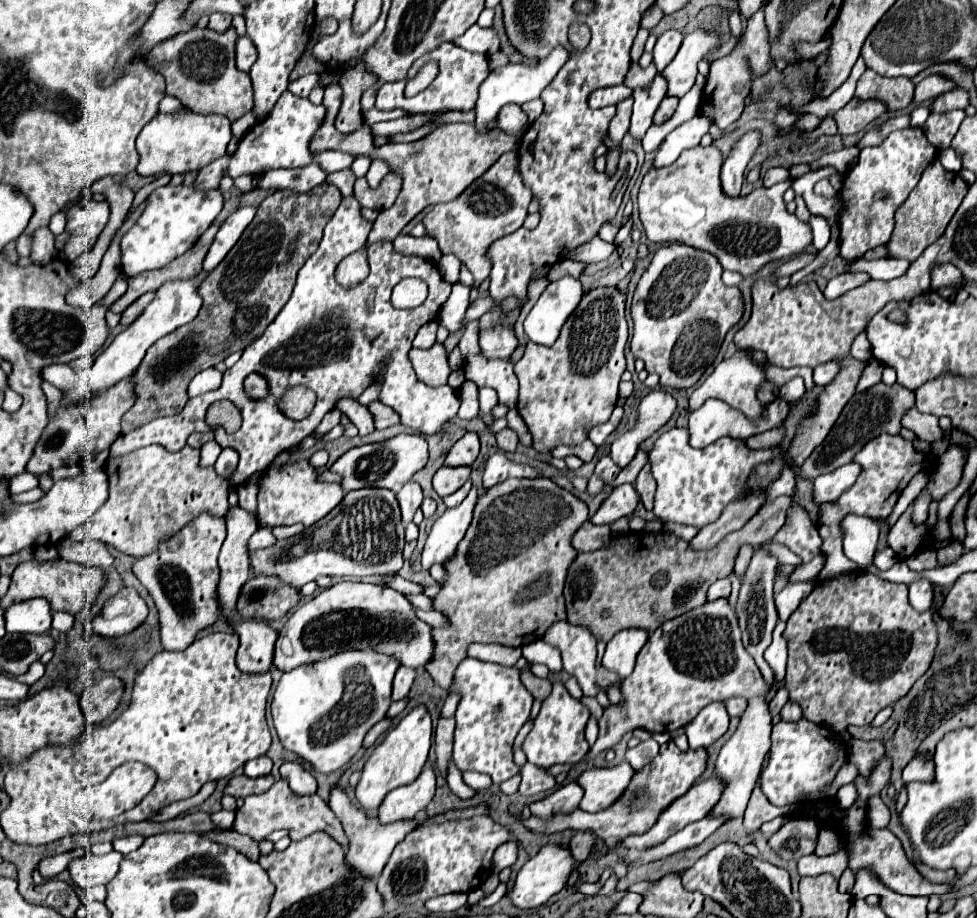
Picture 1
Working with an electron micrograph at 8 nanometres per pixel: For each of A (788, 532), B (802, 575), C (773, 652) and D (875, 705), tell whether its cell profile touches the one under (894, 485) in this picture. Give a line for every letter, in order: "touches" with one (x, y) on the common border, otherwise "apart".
A: touches (821, 538)
B: touches (824, 565)
C: apart
D: touches (838, 575)

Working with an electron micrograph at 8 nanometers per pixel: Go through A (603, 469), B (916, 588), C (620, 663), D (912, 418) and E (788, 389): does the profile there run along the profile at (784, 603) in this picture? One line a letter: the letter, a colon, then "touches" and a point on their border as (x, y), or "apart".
A: apart
B: apart
C: apart
D: apart
E: apart

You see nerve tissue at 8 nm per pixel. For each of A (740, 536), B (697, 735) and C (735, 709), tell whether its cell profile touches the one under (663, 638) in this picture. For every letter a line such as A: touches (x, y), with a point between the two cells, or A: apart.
A: touches (678, 616)
B: touches (703, 709)
C: touches (735, 696)

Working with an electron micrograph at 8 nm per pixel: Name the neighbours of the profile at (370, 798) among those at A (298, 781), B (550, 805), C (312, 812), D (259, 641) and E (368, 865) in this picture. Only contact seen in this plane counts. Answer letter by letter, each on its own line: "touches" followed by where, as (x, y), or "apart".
A: apart
B: apart
C: apart
D: apart
E: touches (361, 807)

